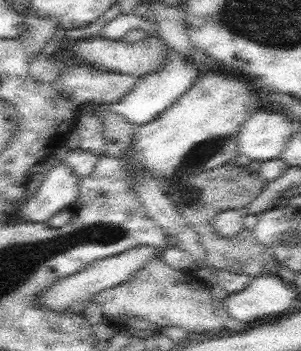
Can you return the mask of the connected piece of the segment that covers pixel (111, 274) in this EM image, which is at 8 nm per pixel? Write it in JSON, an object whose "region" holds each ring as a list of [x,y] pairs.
{"region":[[[138,246],[128,251],[122,252],[120,255],[107,257],[90,264],[84,271],[76,272],[72,276],[53,282],[43,293],[37,298],[39,306],[53,310],[53,312],[71,312],[72,314],[83,314],[84,309],[89,302],[94,301],[94,297],[103,290],[114,288],[117,284],[122,284],[138,270],[142,270],[150,260],[154,260],[156,256],[162,256],[165,249],[156,249],[154,246]]]}

